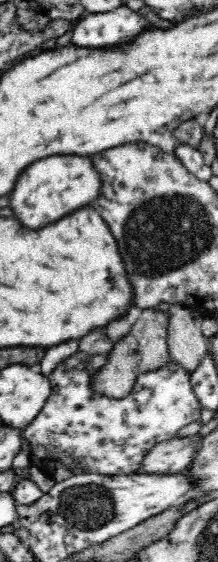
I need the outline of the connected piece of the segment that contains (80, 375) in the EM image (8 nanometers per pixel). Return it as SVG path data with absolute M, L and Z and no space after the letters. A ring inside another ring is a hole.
M75 352L53 368L53 372L47 376L51 383L48 399L37 412L37 416L22 431L23 438L29 443L34 463L51 475L55 483L82 474L133 474L140 470L148 452L155 445L176 438L183 426L200 418L201 405L190 380L191 372L178 363L170 361L159 369L139 374L131 392L124 398L115 399L93 388L92 378L102 369L88 368L87 362L90 360L89 356L85 356L85 352Z

